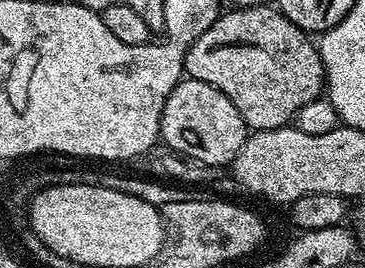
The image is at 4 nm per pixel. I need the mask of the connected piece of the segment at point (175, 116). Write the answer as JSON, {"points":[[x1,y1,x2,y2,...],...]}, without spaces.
{"points":[[191,78,181,79,171,88,166,98,166,106,160,115,160,140,173,151,200,166,231,165,238,152,242,150,249,133,250,129,245,124,242,114,238,114,234,102,230,102,226,94,222,94,206,82,198,82]]}

